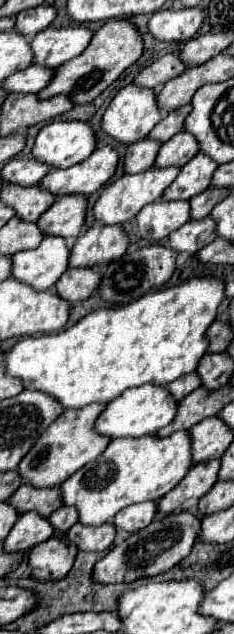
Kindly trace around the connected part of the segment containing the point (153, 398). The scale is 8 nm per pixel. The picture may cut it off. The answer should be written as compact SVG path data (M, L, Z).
M142 385L142 389L126 389L118 401L110 401L104 413L96 421L96 429L108 437L142 437L156 433L168 425L178 411L178 401L162 385Z

